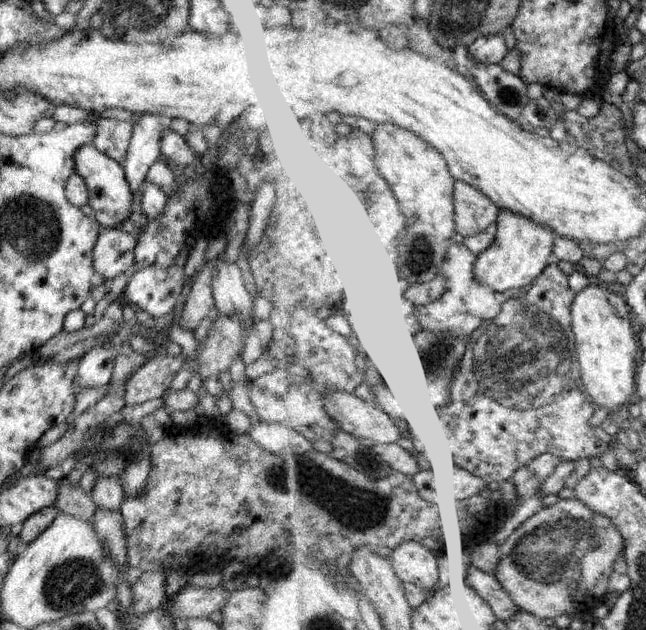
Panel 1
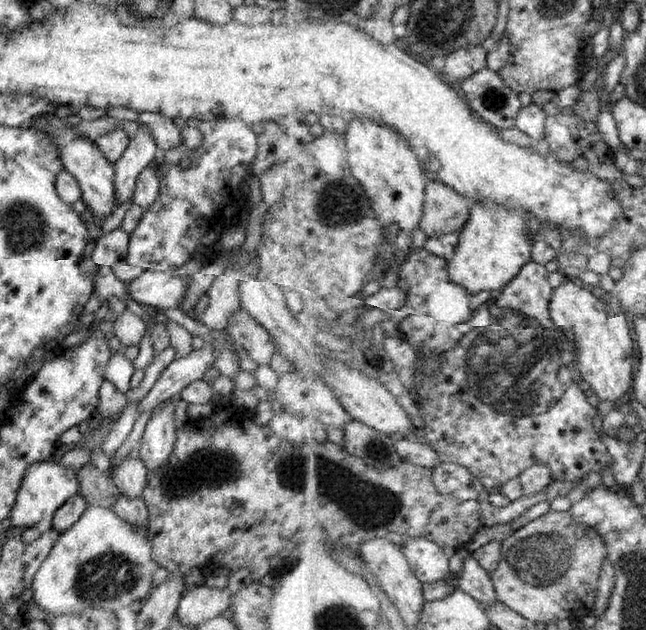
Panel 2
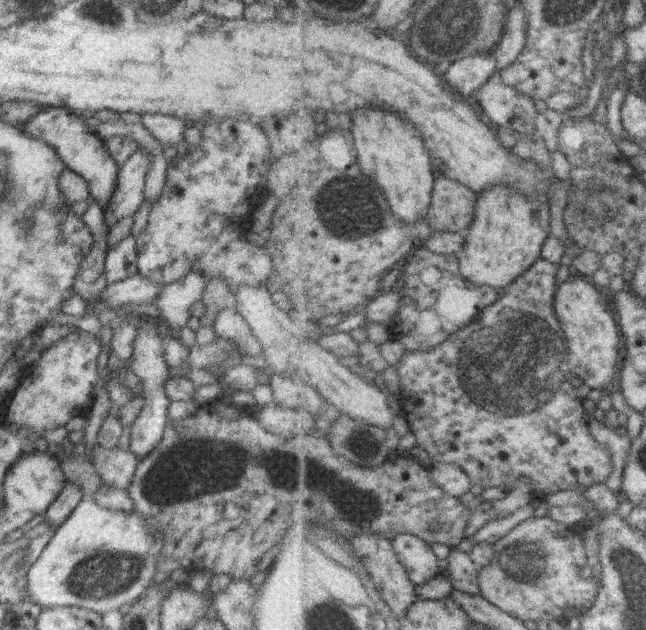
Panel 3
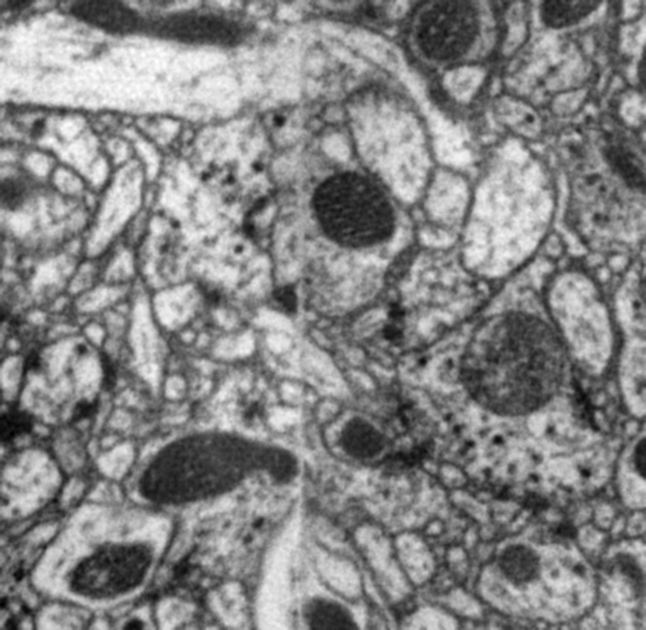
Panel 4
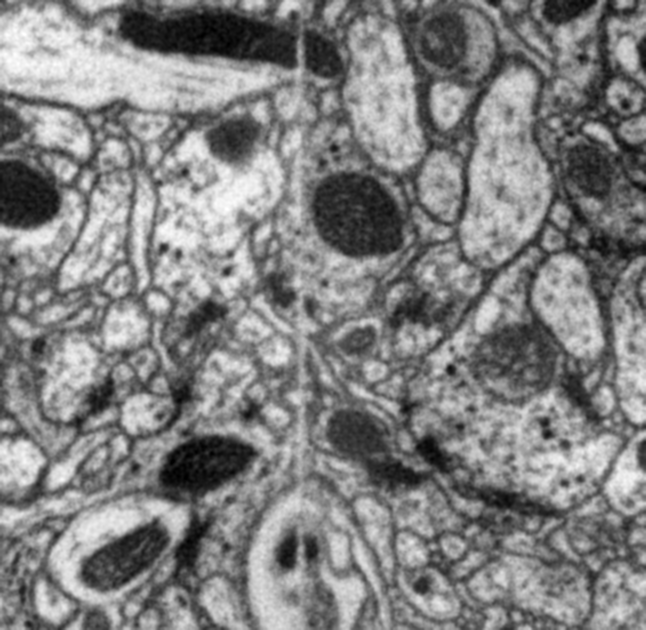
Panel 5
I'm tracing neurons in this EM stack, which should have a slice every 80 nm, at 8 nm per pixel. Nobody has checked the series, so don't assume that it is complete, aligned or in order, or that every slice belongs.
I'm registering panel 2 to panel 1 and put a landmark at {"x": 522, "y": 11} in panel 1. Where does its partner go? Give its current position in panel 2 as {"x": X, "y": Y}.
{"x": 507, "y": 13}

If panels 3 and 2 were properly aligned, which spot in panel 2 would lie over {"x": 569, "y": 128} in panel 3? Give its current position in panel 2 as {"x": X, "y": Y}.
{"x": 560, "y": 128}

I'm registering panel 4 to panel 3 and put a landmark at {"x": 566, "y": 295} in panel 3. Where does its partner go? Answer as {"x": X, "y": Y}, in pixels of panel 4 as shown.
{"x": 566, "y": 295}

